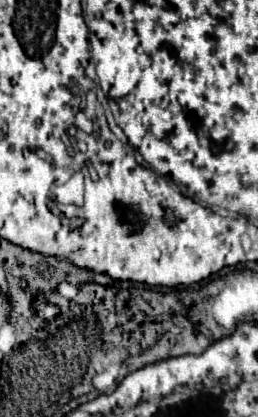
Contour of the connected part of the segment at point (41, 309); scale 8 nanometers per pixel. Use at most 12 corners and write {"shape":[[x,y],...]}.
{"shape":[[34,302],[38,316],[52,320],[60,314],[56,306],[42,302]]}

